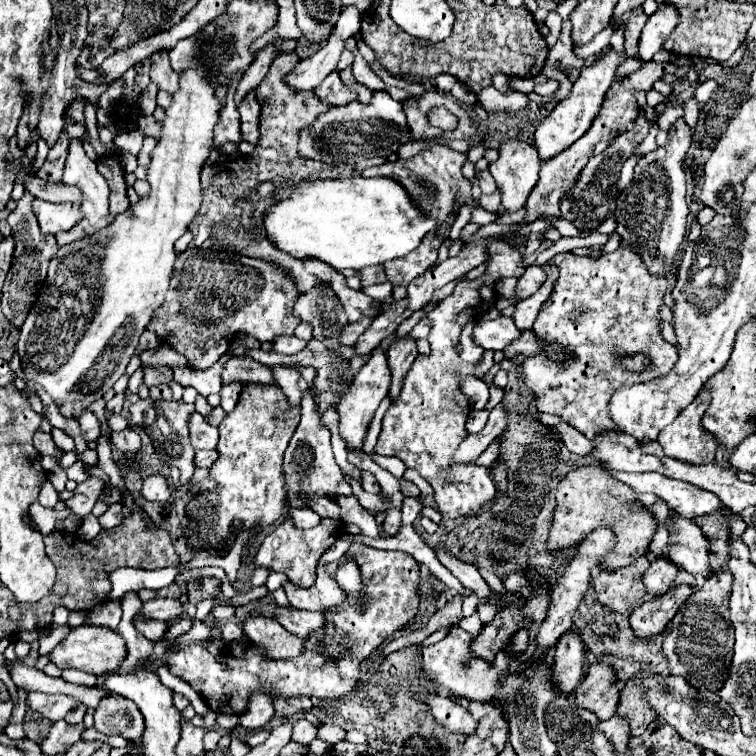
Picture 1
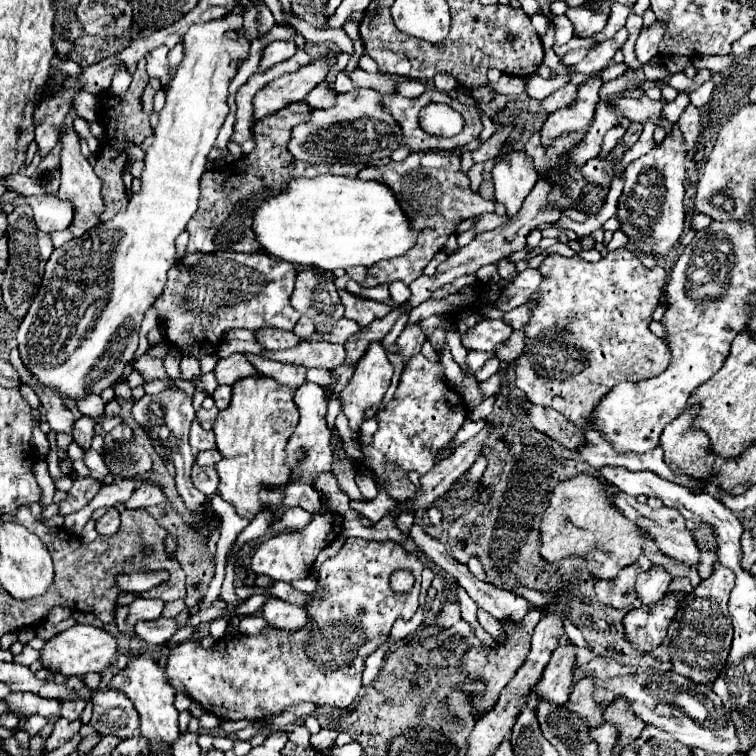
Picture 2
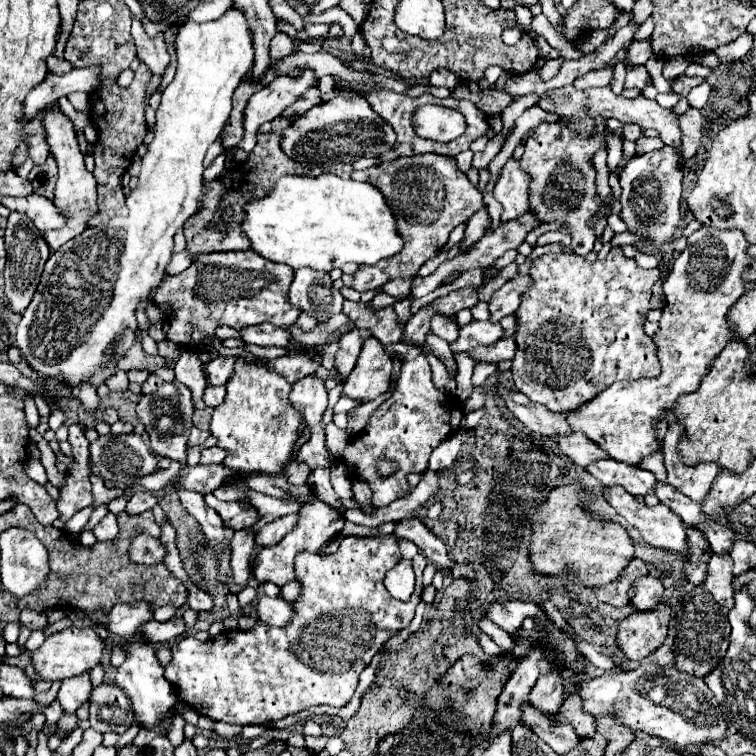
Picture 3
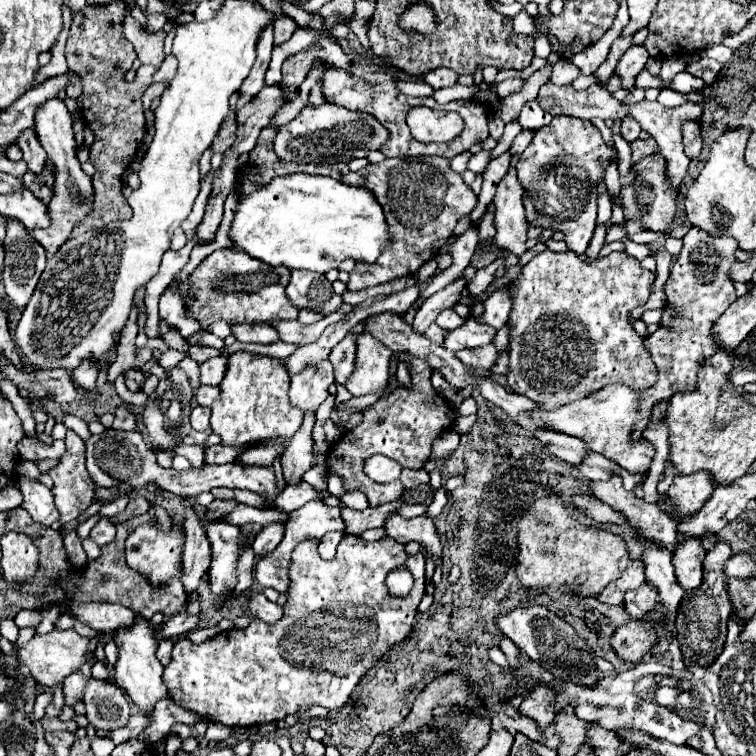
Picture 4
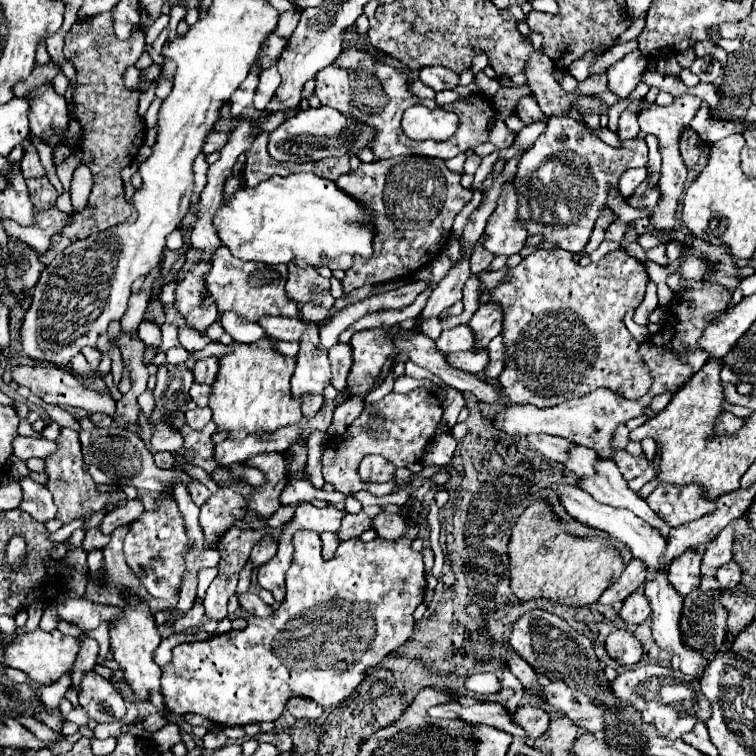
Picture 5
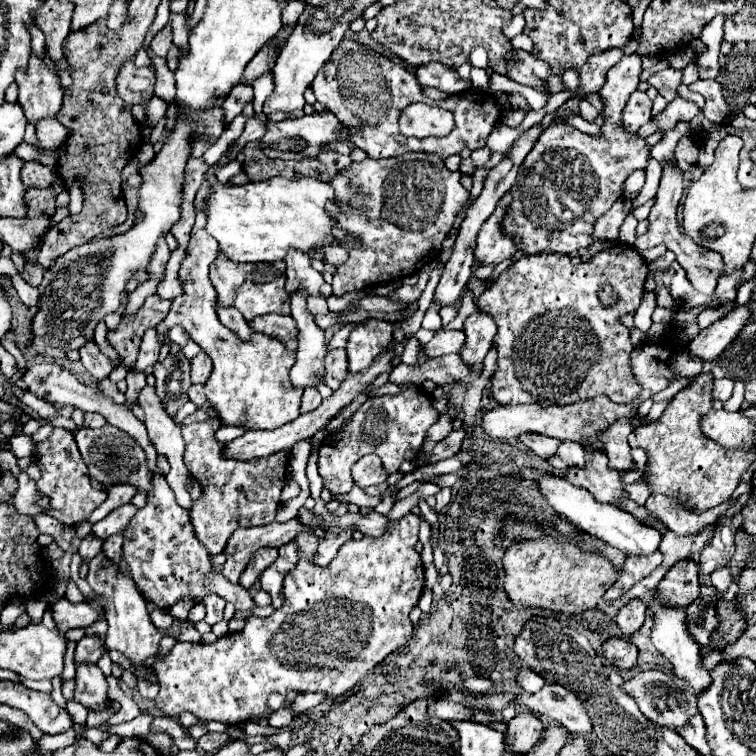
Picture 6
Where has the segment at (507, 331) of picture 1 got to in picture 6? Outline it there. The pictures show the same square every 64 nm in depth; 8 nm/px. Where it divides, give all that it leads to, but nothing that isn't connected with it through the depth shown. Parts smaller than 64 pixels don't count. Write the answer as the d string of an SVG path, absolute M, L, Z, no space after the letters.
M440 330L436 336L424 346L424 356L438 358L450 352L460 352L464 346L464 332L462 330Z

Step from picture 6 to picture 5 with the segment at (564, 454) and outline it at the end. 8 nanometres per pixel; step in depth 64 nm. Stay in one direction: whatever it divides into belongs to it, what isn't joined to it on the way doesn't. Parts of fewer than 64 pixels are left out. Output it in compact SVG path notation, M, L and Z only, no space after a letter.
M574 444L568 450L568 460L562 462L568 470L572 470L576 476L592 476L592 468L596 464L596 452Z

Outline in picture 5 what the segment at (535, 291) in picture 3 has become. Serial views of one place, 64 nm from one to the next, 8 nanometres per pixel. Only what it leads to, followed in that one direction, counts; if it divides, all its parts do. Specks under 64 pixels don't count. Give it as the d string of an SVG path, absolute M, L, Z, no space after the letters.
M538 248L516 268L510 268L506 278L488 298L488 302L496 302L502 308L506 360L498 384L504 400L508 404L534 404L546 408L568 400L568 394L590 394L596 388L610 388L616 394L634 394L636 400L644 396L652 384L652 376L648 368L640 364L640 356L636 356L638 342L634 342L624 326L624 314L644 300L646 284L648 272L644 264L622 248L586 266L574 262L570 252Z

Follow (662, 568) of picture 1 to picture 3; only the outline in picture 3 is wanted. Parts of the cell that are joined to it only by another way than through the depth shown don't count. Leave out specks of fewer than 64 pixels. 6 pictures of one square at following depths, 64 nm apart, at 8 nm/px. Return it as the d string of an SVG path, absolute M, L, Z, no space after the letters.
M648 574L648 576L642 576L640 580L636 580L636 584L628 590L628 598L630 598L630 604L638 612L648 612L658 606L662 592L664 592L664 586L660 584L660 580L656 580L656 576Z

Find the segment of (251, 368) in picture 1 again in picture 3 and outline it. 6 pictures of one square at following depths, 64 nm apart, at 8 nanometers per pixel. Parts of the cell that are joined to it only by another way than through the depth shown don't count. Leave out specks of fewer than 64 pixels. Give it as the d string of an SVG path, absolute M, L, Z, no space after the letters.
M214 358L210 362L206 362L204 366L204 374L206 374L206 380L208 384L212 386L220 386L220 384L226 384L228 382L228 376L232 374L232 368L234 368L234 358Z

